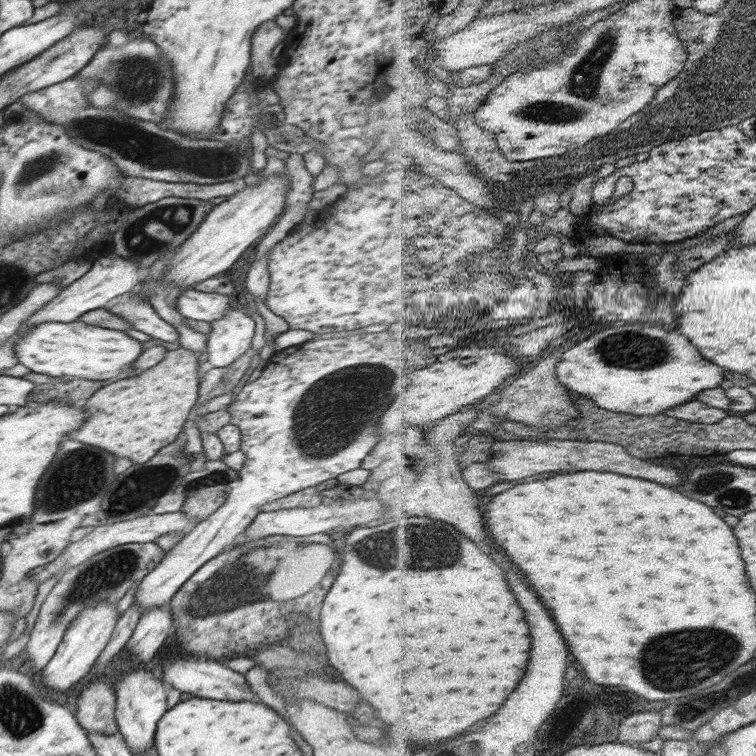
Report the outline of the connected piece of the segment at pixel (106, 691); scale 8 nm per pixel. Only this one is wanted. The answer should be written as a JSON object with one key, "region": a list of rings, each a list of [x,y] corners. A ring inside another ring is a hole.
{"region":[[[96,676],[88,684],[78,700],[78,710],[75,712],[77,722],[82,729],[112,736],[119,732],[115,719],[117,696],[109,680],[104,676]]]}

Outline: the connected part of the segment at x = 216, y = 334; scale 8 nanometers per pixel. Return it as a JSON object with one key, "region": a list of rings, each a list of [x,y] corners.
{"region":[[[228,310],[228,314],[220,320],[211,323],[212,330],[207,334],[206,362],[209,366],[216,368],[234,365],[236,359],[251,348],[252,337],[254,336],[255,322],[250,316],[246,316],[240,310]]]}

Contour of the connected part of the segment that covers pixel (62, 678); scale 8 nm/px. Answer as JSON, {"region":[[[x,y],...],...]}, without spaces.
{"region":[[[103,600],[102,602],[97,602],[92,606],[87,606],[82,609],[82,612],[80,612],[66,629],[57,651],[48,661],[44,670],[42,670],[42,680],[40,680],[40,676],[37,674],[36,680],[42,687],[46,684],[52,690],[64,692],[72,684],[85,680],[87,674],[91,672],[93,665],[100,656],[100,653],[104,650],[106,644],[108,644],[115,629],[117,620],[119,619],[118,611],[116,611],[117,603]]]}

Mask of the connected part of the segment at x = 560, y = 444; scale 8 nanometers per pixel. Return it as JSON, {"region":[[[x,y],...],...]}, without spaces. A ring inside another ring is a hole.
{"region":[[[495,439],[492,449],[489,466],[494,472],[501,474],[503,486],[514,480],[522,480],[528,476],[536,476],[542,472],[580,472],[580,470],[612,470],[618,474],[632,474],[636,478],[648,478],[656,482],[664,482],[666,486],[680,486],[684,484],[684,478],[680,470],[658,466],[646,460],[640,460],[632,456],[627,448],[619,444],[602,441],[579,441],[548,439],[547,441],[537,440],[499,440]]]}

